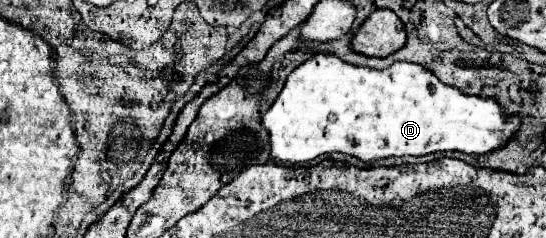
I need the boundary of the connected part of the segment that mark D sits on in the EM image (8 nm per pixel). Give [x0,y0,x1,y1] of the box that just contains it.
[261,54,519,164]

